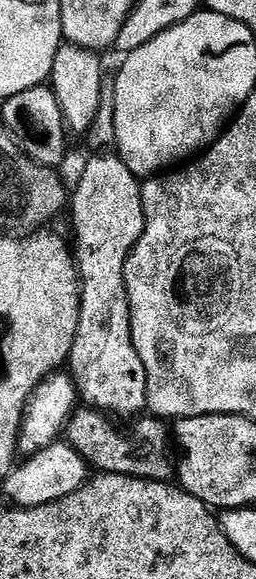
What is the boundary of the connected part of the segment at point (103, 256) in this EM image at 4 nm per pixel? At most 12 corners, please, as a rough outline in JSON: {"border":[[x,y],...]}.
{"border":[[93,156],[72,189],[81,313],[67,364],[86,405],[147,408],[125,263],[141,184]]}

